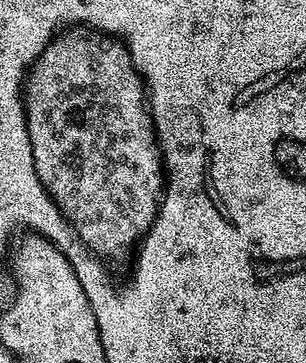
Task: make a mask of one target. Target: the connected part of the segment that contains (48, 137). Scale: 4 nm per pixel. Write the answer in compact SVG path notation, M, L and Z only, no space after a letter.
M76 25L73 28L73 31L61 30L29 67L22 88L24 116L30 133L30 149L34 153L34 169L38 173L41 185L48 190L48 196L56 202L60 214L71 225L78 238L84 242L84 246L88 248L89 252L101 260L109 261L108 259L122 258L128 250L131 252L147 235L152 227L152 222L156 220L156 212L160 209L166 172L162 166L160 144L156 142L156 129L152 126L152 113L146 94L146 84L132 63L132 55L127 46L119 38L105 38L95 29L89 29L83 25Z

